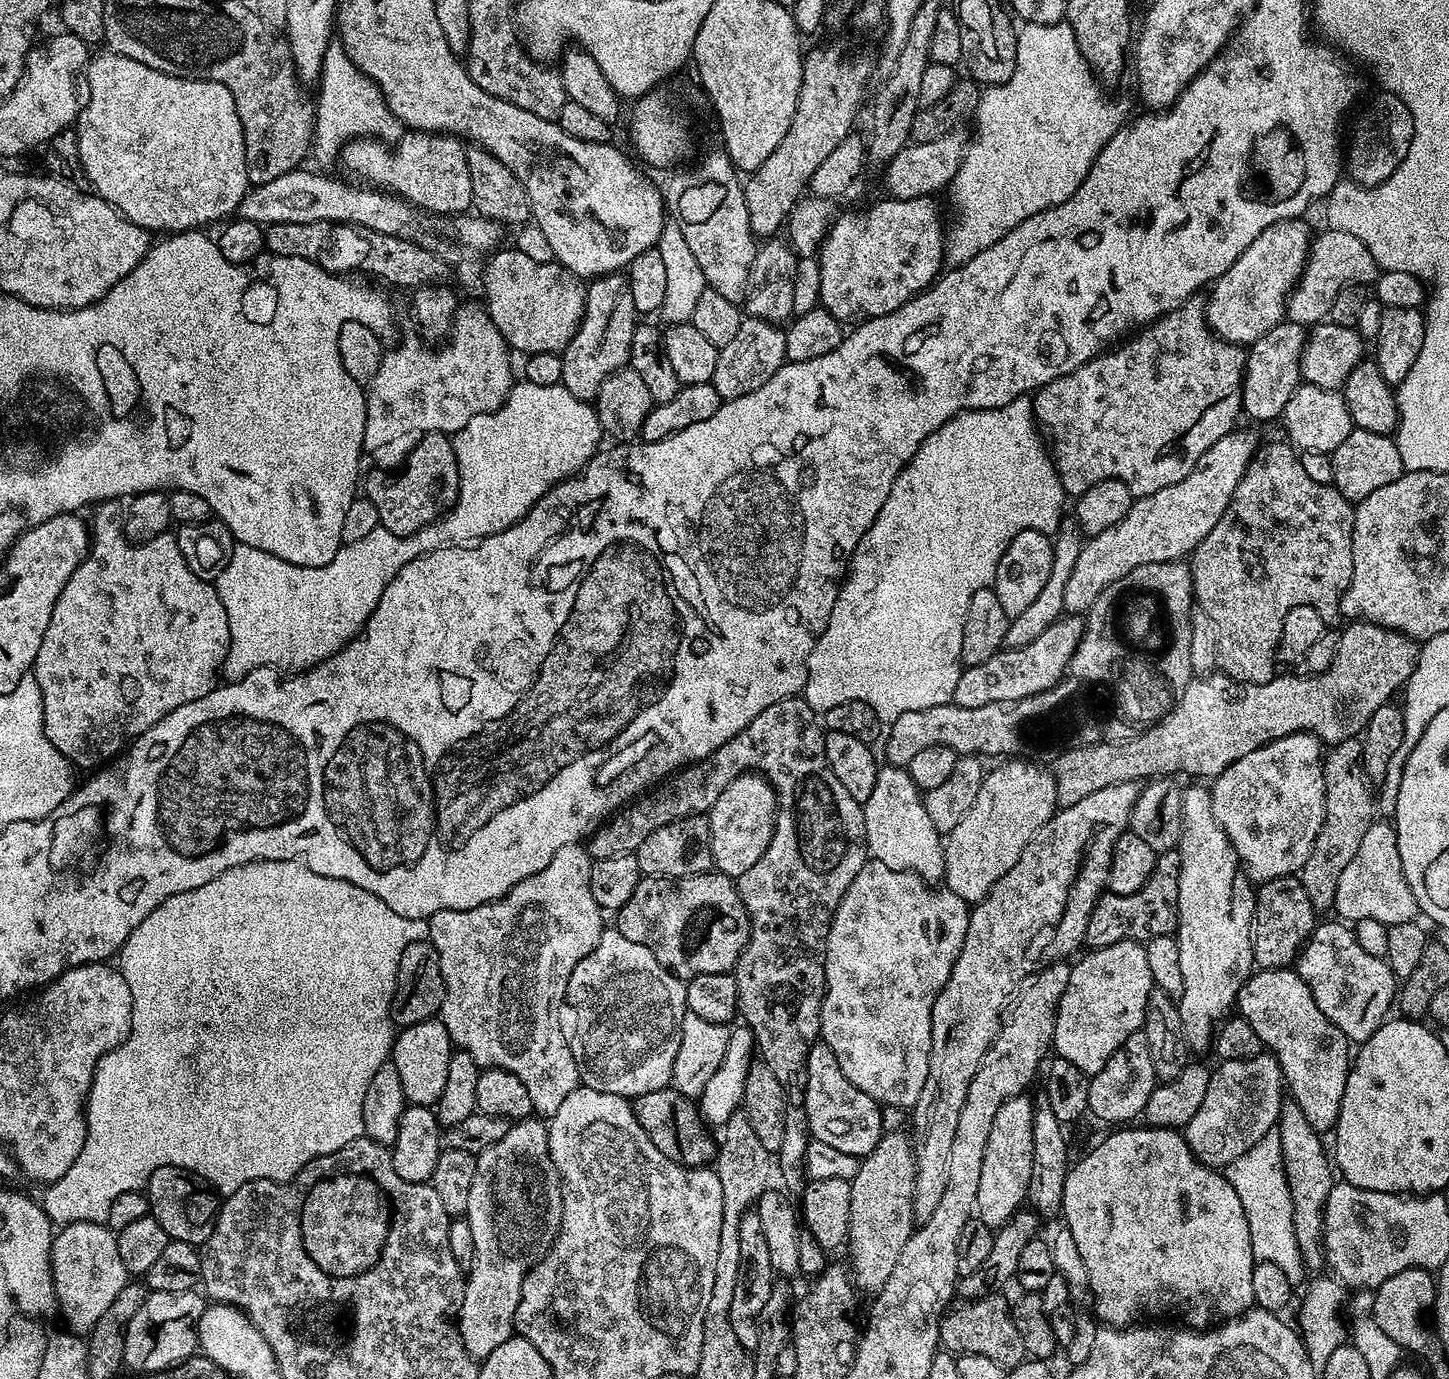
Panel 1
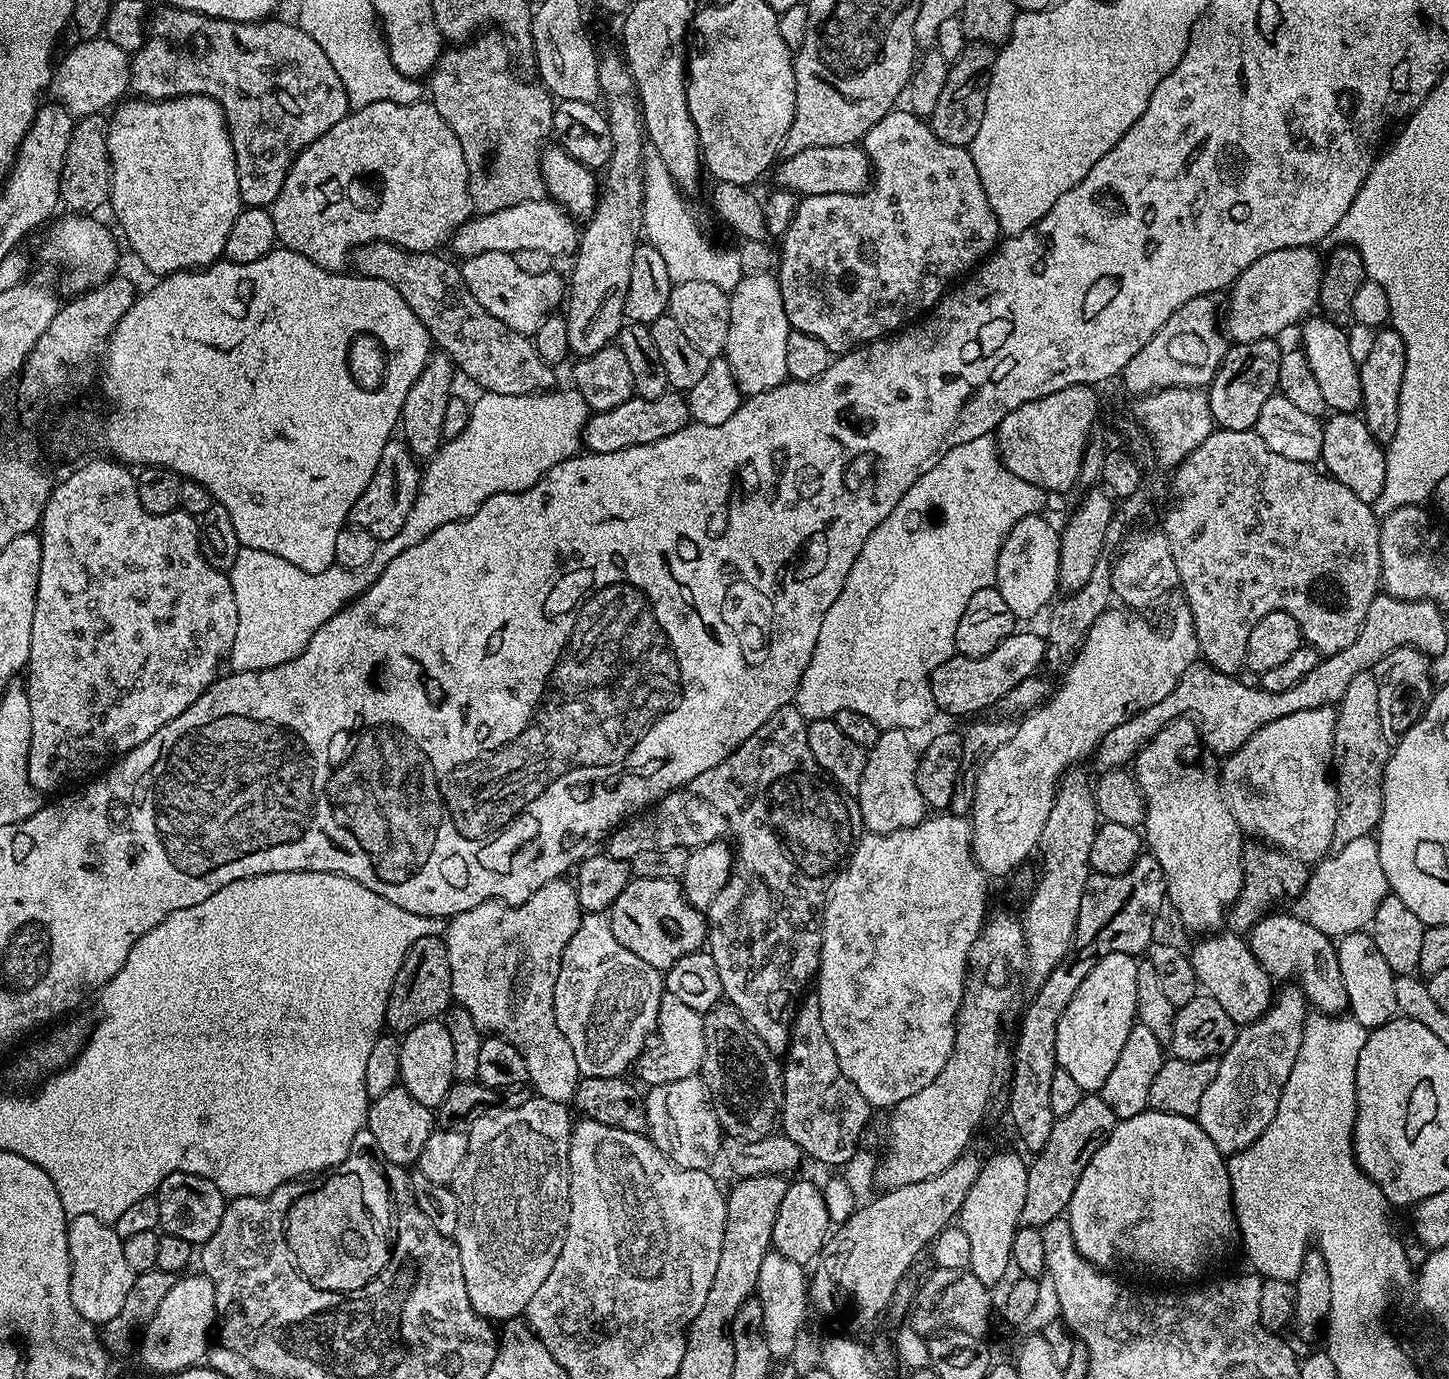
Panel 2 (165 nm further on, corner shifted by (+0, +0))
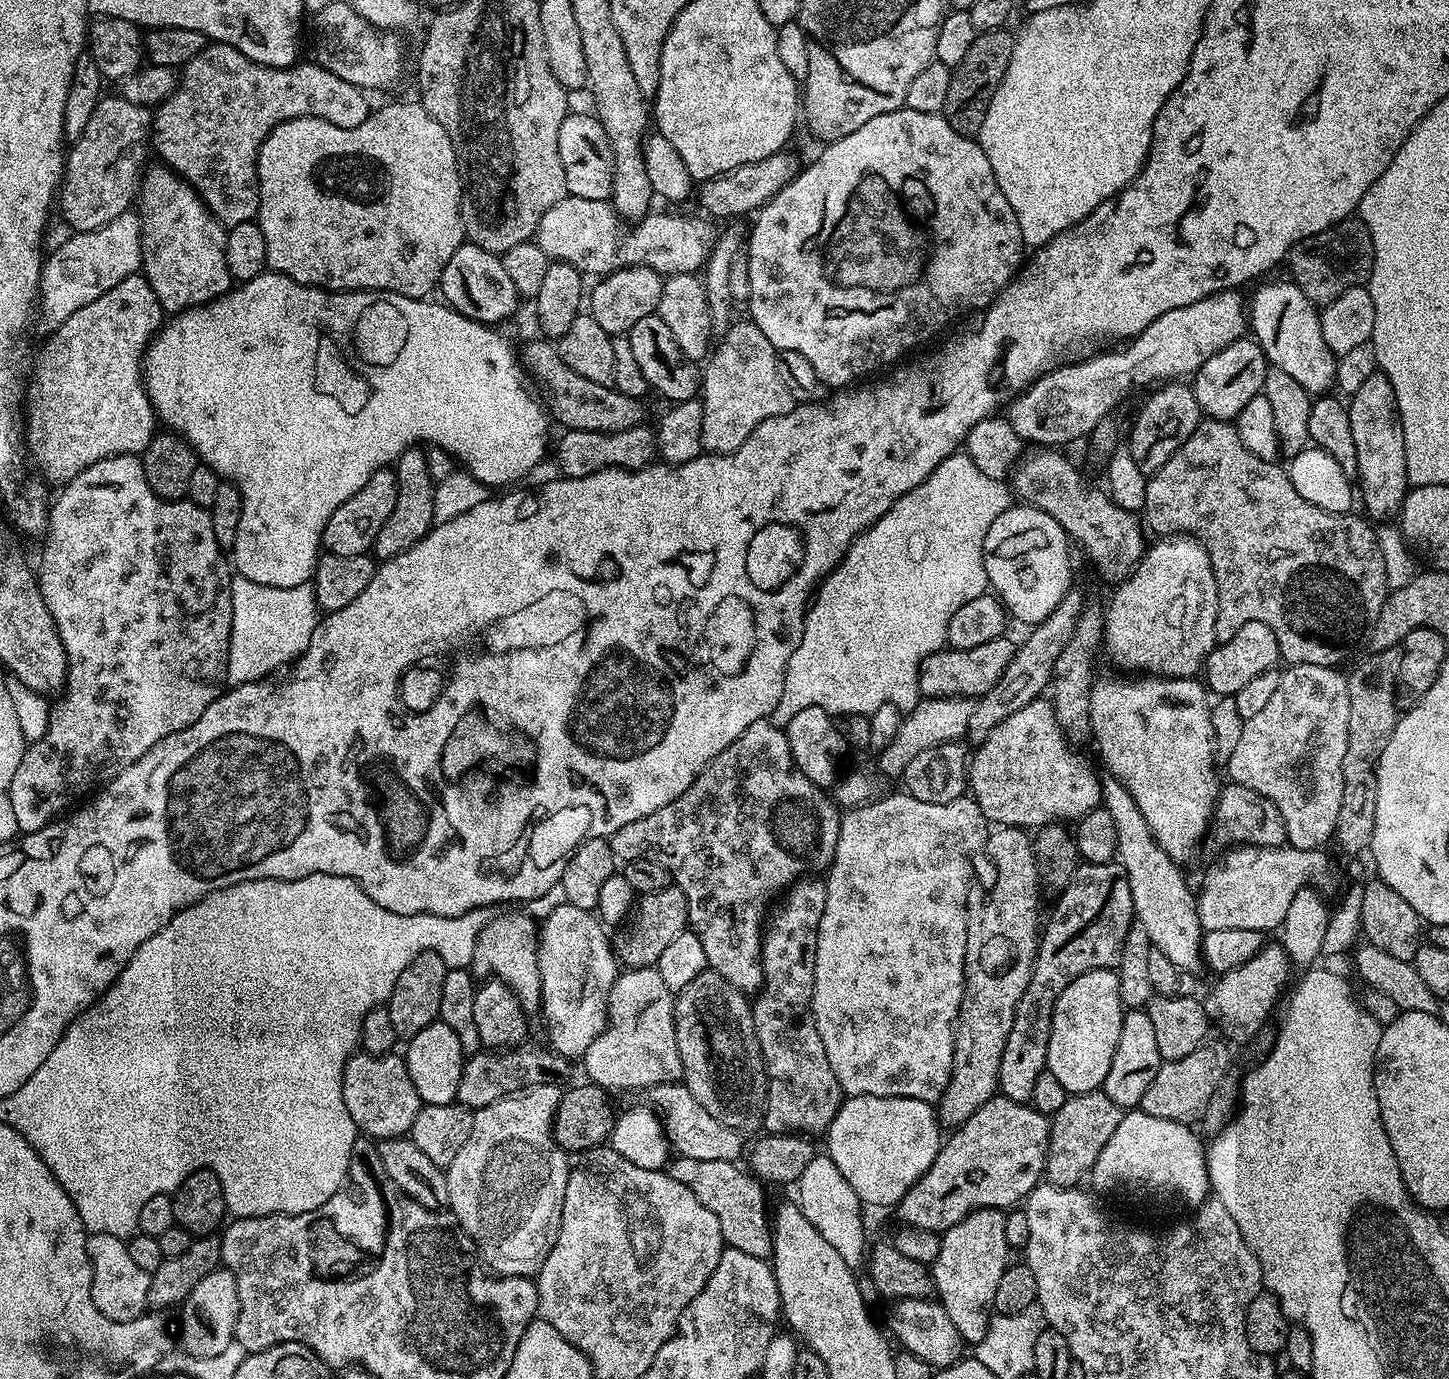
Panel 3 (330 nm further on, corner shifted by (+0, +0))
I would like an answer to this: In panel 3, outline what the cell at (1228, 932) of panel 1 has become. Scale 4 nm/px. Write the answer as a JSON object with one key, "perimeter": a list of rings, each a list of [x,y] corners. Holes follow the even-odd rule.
{"perimeter":[[[1151,674],[1141,675],[1139,678],[1132,678],[1136,680],[1100,680],[1097,679],[1095,683],[1092,685],[1092,693],[1088,695],[1088,723],[1090,725],[1090,732],[1093,732],[1096,735],[1096,740],[1100,743],[1100,756],[1102,759],[1108,763],[1107,771],[1111,773],[1111,775],[1115,776],[1116,779],[1120,780],[1129,790],[1132,797],[1136,799],[1136,805],[1138,806],[1138,810],[1142,810],[1142,814],[1146,818],[1146,822],[1150,826],[1150,830],[1152,831],[1152,837],[1160,843],[1164,849],[1166,850],[1166,854],[1171,856],[1173,860],[1177,862],[1183,862],[1184,859],[1187,858],[1188,855],[1191,854],[1192,851],[1196,848],[1196,843],[1199,842],[1200,839],[1204,836],[1204,831],[1207,830],[1208,824],[1210,828],[1210,821],[1214,816],[1214,809],[1216,807],[1216,798],[1220,795],[1221,785],[1219,783],[1216,784],[1216,766],[1218,766],[1218,759],[1216,754],[1216,736],[1214,732],[1213,723],[1211,721],[1211,707],[1209,697],[1206,695],[1206,688],[1203,683],[1199,679],[1196,678],[1185,678],[1183,676],[1153,676]]]}

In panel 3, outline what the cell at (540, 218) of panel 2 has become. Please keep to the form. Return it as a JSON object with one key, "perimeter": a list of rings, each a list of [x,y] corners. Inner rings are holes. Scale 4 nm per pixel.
{"perimeter":[[[566,195],[557,204],[550,206],[550,210],[546,210],[546,214],[542,216],[542,222],[538,222],[536,227],[534,243],[548,255],[549,261],[569,264],[578,269],[581,274],[587,274],[589,277],[592,275],[592,278],[603,278],[619,268],[632,268],[635,264],[653,268],[665,277],[694,274],[703,267],[718,237],[717,230],[715,231],[710,224],[712,222],[709,219],[703,219],[649,214],[643,220],[629,226],[620,219],[615,208],[607,200]]]}

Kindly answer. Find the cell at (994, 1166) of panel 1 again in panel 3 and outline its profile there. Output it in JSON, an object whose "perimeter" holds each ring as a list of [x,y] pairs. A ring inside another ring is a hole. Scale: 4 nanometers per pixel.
{"perimeter":[[[980,1208],[971,1212],[941,1235],[938,1258],[930,1266],[934,1296],[969,1345],[974,1346],[986,1338],[994,1290],[998,1290],[998,1278],[1002,1278],[1010,1263],[1009,1253],[1006,1215],[999,1208]]]}

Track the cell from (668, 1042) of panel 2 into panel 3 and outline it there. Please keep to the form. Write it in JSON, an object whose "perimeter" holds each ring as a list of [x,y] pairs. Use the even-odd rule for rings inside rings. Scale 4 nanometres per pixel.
{"perimeter":[[[654,966],[621,971],[608,990],[606,1023],[583,1054],[584,1072],[588,1075],[585,1077],[605,1090],[651,1090],[683,1081],[682,1054],[678,1054],[678,1038],[674,1034],[675,1005],[673,992]]]}

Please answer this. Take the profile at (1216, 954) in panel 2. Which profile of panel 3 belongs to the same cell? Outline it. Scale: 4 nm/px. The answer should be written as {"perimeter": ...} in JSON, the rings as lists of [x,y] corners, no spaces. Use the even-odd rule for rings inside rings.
{"perimeter":[[[1108,774],[1100,780],[1102,807],[1108,811],[1116,831],[1116,856],[1130,882],[1132,910],[1138,917],[1139,927],[1148,935],[1148,943],[1162,950],[1174,966],[1181,970],[1201,967],[1202,929],[1196,913],[1196,896],[1188,889],[1177,861],[1166,854],[1164,847],[1152,837],[1150,826],[1138,810],[1130,790],[1115,776]]]}

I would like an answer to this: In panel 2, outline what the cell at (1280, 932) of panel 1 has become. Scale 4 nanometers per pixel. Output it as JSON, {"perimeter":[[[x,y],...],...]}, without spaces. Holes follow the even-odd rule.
{"perimeter":[[[1248,842],[1244,846],[1244,885],[1238,894],[1236,903],[1232,905],[1227,917],[1226,924],[1233,933],[1247,934],[1253,926],[1269,915],[1272,908],[1283,896],[1295,898],[1304,891],[1308,881],[1309,865],[1305,864],[1289,852],[1280,848],[1273,848],[1271,844],[1263,842]]]}

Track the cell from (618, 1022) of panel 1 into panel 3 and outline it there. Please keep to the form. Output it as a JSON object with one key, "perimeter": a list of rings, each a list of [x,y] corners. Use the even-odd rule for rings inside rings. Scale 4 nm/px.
{"perimeter":[[[567,902],[547,913],[538,928],[536,953],[542,982],[542,1017],[548,1023],[547,1043],[569,1058],[583,1057],[590,1042],[594,1042],[602,1020],[596,1003],[607,1001],[608,990],[618,975],[613,941],[604,931],[605,925],[592,912],[578,910],[578,906]]]}

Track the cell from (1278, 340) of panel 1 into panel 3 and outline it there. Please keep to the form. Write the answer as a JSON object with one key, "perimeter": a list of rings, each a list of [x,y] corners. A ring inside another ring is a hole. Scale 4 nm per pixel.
{"perimeter":[[[1252,338],[1235,340],[1230,346],[1218,350],[1214,358],[1206,358],[1206,362],[1194,374],[1194,391],[1201,413],[1213,420],[1235,421],[1242,406],[1246,406],[1250,398],[1263,393],[1269,367],[1262,346]]]}

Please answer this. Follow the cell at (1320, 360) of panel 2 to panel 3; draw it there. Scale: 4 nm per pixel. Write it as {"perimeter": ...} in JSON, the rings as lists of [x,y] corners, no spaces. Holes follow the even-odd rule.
{"perimeter":[[[1291,279],[1276,280],[1273,284],[1261,283],[1256,293],[1250,296],[1250,332],[1256,343],[1262,346],[1266,354],[1269,365],[1278,370],[1286,370],[1298,386],[1302,386],[1309,394],[1324,394],[1335,385],[1336,382],[1336,361],[1337,357],[1326,346],[1326,338],[1322,336],[1322,326],[1320,325],[1320,312],[1317,305],[1302,294],[1298,285],[1293,284]]]}

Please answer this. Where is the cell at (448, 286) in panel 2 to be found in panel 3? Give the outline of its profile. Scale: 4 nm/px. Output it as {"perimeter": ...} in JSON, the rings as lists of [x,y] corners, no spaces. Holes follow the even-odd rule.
{"perimeter":[[[547,339],[532,340],[522,348],[522,363],[529,373],[536,375],[538,383],[544,387],[550,416],[568,430],[586,430],[587,432],[621,432],[627,428],[639,428],[645,423],[643,403],[622,394],[615,386],[590,382],[582,378],[575,370],[570,370],[562,362],[560,349]],[[548,395],[548,400],[547,396]],[[552,407],[552,408],[551,408]]]}

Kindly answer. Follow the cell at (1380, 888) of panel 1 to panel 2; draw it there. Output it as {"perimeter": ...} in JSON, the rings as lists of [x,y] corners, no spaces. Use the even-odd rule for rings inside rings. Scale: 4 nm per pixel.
{"perimeter":[[[1363,836],[1335,849],[1309,871],[1304,891],[1295,897],[1294,912],[1314,926],[1314,930],[1341,938],[1351,932],[1365,931],[1389,892],[1386,870],[1382,870],[1379,843],[1372,836]]]}

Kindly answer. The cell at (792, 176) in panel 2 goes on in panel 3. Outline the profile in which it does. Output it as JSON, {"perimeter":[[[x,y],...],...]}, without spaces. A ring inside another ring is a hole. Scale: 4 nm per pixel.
{"perimeter":[[[781,150],[774,153],[770,158],[759,160],[746,166],[738,166],[726,174],[716,176],[712,180],[705,180],[699,185],[700,204],[705,208],[709,217],[732,216],[728,218],[744,218],[749,214],[755,214],[769,204],[778,194],[778,190],[785,188],[789,182],[800,173],[802,164],[788,153],[788,150]]]}

